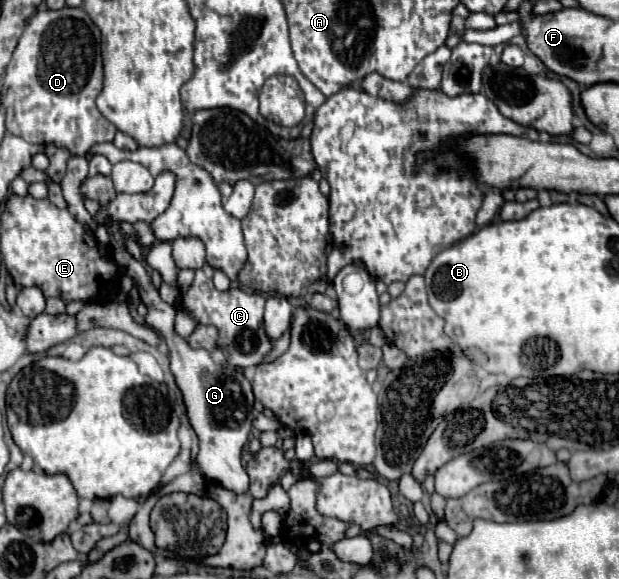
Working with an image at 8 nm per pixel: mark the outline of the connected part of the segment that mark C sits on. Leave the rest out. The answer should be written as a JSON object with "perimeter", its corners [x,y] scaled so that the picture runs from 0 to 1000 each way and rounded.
{"perimeter":[[[328,458],[315,468],[315,485],[296,506],[289,506],[286,530],[302,537],[318,558],[344,561],[354,572],[351,603],[363,613],[363,627],[370,634],[405,634],[418,630],[422,620],[435,610],[438,589],[425,568],[425,530],[428,513],[412,503],[399,503],[393,496],[373,496],[367,503],[351,503],[344,492],[344,461]]]}

